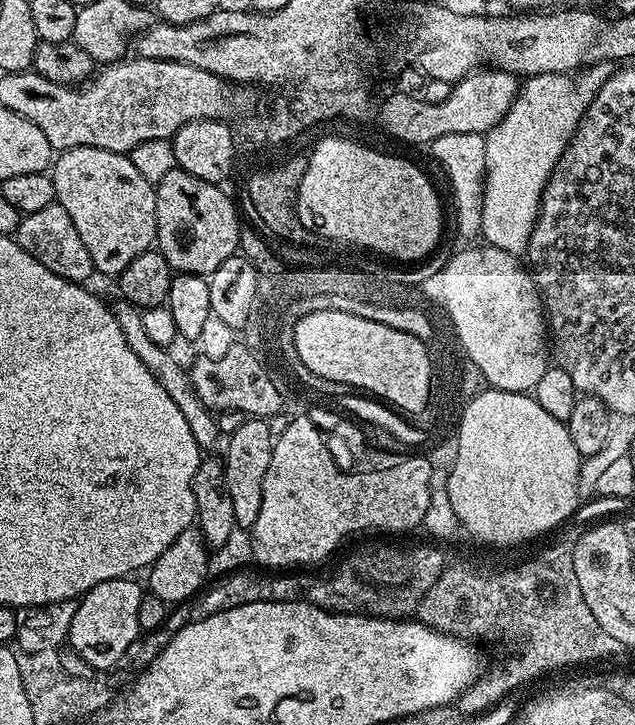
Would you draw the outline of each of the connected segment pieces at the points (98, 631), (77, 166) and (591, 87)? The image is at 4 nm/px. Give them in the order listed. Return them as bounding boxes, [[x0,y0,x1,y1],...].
[[67,578,146,670],[50,148,156,278],[480,63,610,258]]

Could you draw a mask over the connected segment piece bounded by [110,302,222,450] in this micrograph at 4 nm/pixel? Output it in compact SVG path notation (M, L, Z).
M127 302L119 303L116 305L113 303L110 309L116 316L118 326L122 326L122 334L126 334L126 342L130 342L130 348L134 350L134 354L138 354L138 358L142 358L146 370L150 370L150 374L154 374L156 381L162 385L162 390L166 390L166 394L170 394L170 398L178 405L178 410L182 410L182 414L186 417L186 423L190 425L190 434L194 434L194 442L198 442L198 446L202 450L208 450L208 448L214 447L216 443L221 443L222 437L216 421L217 413L206 407L202 398L198 398L198 394L192 385L189 369L185 365L183 368L168 353L167 347L150 342L150 337L146 335L146 330L142 326L141 309L135 308Z

